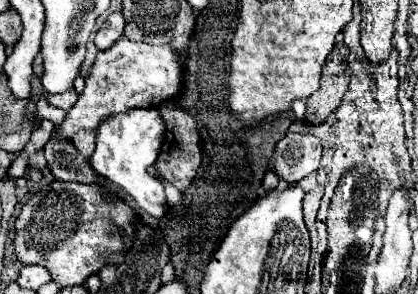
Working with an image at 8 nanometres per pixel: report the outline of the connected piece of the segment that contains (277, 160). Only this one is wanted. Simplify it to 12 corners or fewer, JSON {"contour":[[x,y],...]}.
{"contour":[[287,134],[271,166],[287,184],[319,168],[315,134]]}

